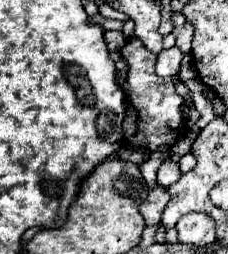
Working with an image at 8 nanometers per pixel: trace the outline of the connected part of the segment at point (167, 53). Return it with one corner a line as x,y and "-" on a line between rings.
176,46
170,50
162,50
162,54
158,54
156,74
158,76
174,76
180,68
180,60
182,60
182,52

